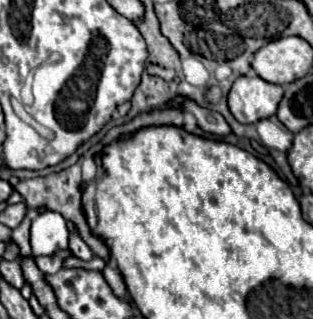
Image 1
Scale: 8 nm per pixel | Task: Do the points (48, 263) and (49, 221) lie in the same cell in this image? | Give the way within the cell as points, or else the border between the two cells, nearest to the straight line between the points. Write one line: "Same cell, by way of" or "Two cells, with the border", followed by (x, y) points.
Two cells, with the border (34, 256), (54, 255), (55, 251), (68, 248)

